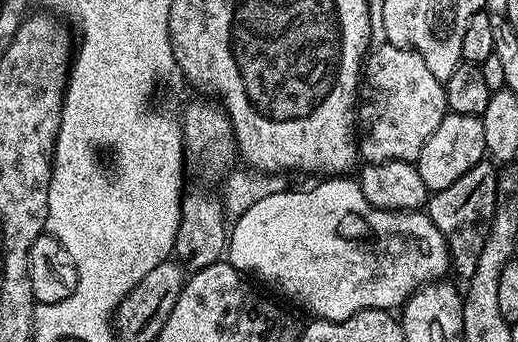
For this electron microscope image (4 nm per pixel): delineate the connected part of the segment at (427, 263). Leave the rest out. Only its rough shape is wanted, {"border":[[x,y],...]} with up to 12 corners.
{"border":[[328,176],[246,208],[227,261],[325,322],[449,273],[427,213]]}

